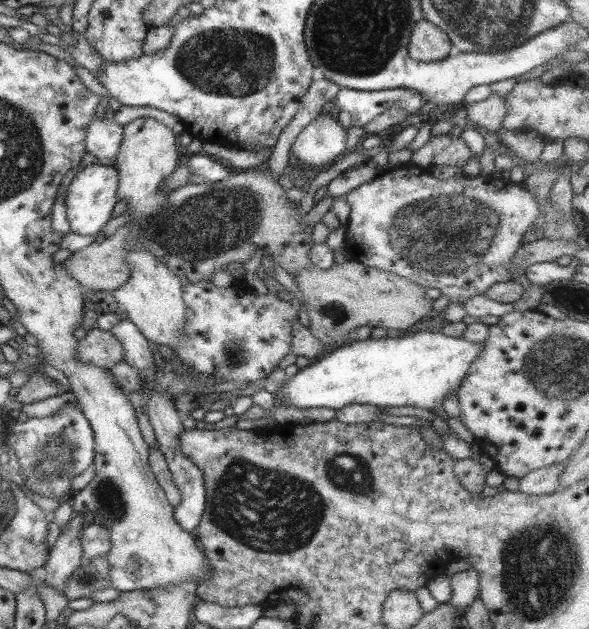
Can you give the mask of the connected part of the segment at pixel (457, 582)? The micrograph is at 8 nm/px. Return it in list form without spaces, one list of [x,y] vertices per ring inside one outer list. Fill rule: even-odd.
[[[472,568],[450,575],[448,581],[451,594],[447,605],[460,612],[470,606],[476,596],[479,596],[479,574]]]

